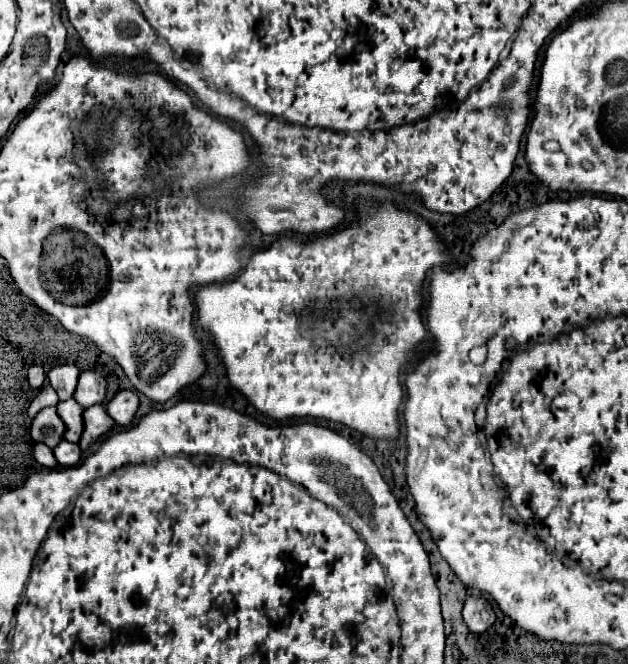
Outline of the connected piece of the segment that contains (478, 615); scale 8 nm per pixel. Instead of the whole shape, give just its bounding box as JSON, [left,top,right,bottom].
[463,598,495,632]

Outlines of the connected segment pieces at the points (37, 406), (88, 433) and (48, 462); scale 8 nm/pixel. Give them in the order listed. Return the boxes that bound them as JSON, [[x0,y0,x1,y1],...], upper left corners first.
[[29,382,59,418],[79,404,113,450],[33,444,57,468]]

